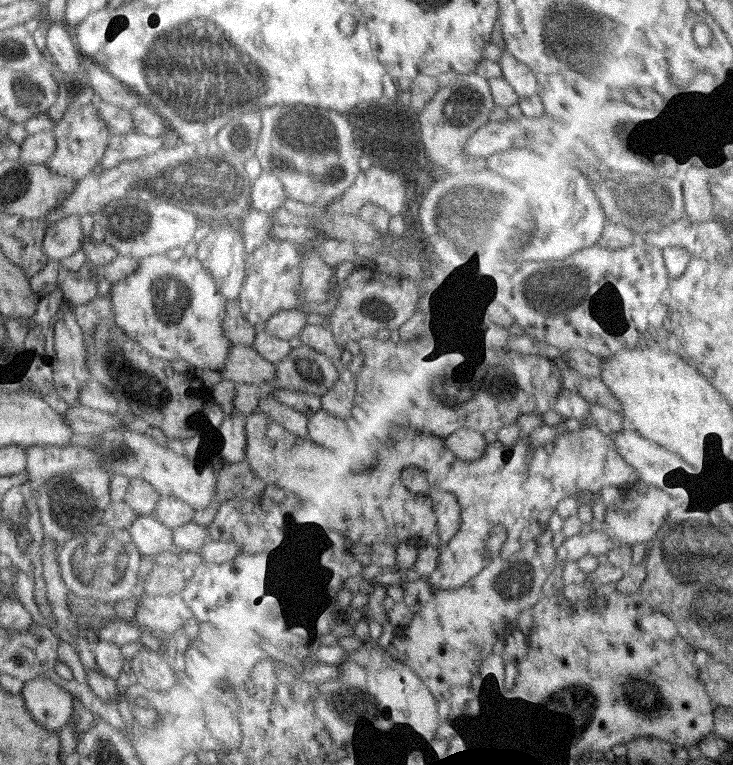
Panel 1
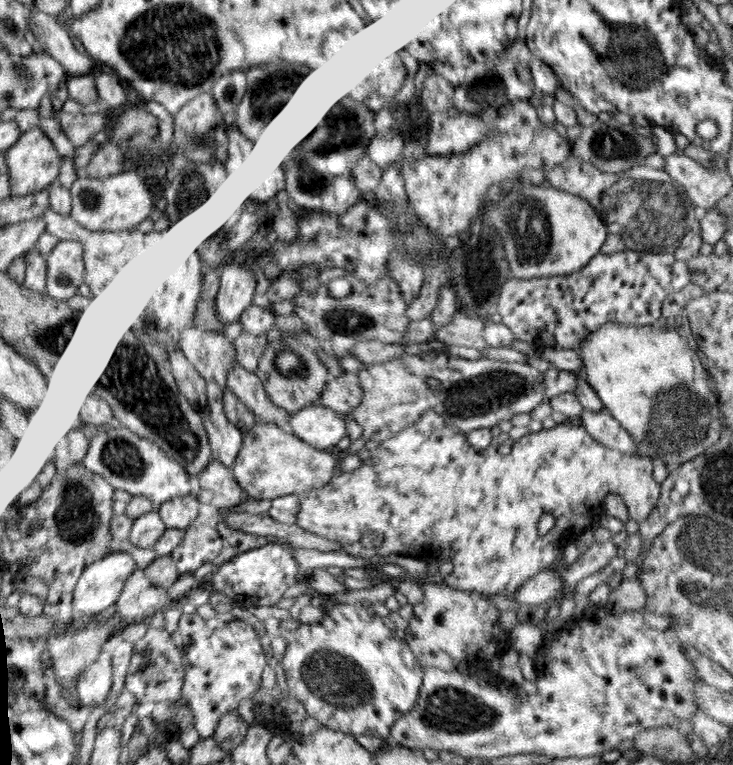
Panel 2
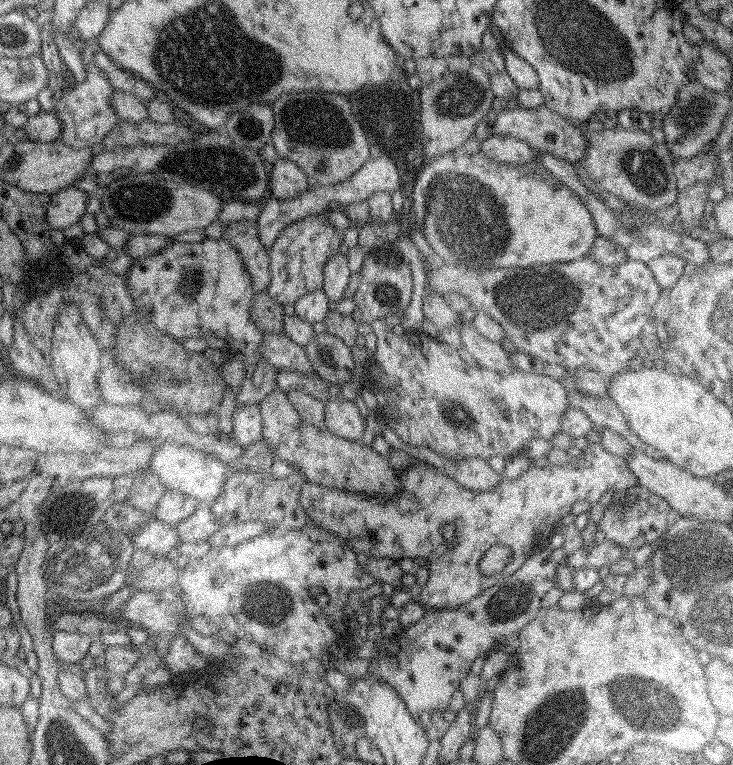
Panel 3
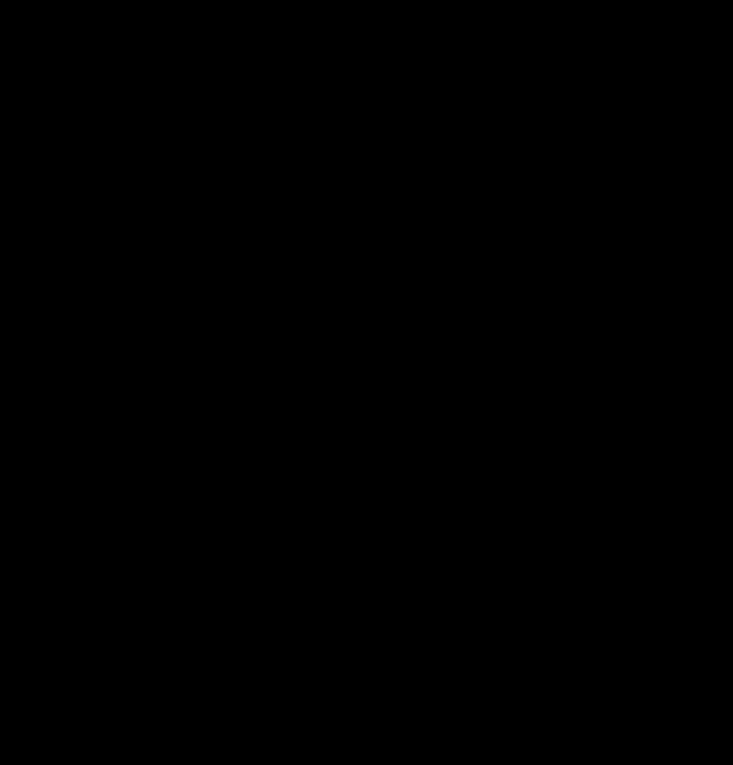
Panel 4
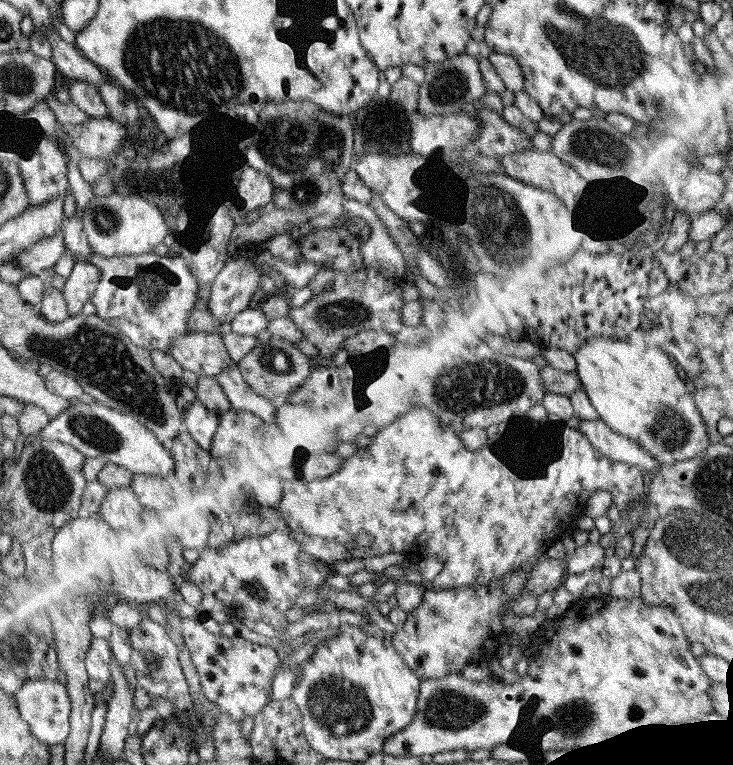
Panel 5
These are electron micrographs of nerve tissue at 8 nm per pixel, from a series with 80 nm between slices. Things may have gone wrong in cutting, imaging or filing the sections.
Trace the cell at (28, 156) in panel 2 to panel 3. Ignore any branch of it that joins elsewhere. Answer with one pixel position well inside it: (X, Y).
(87, 113)

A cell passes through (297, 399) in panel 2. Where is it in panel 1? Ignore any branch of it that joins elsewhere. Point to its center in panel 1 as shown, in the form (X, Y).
(312, 373)

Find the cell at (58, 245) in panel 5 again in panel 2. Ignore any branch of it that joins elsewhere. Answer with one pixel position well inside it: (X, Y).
(15, 239)

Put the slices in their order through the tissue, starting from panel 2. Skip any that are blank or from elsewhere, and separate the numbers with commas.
2, 5, 1, 3

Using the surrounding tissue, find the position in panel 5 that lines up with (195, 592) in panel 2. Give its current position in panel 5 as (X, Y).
(186, 584)

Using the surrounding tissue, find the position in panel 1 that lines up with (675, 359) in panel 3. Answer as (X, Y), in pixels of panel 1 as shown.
(679, 347)

